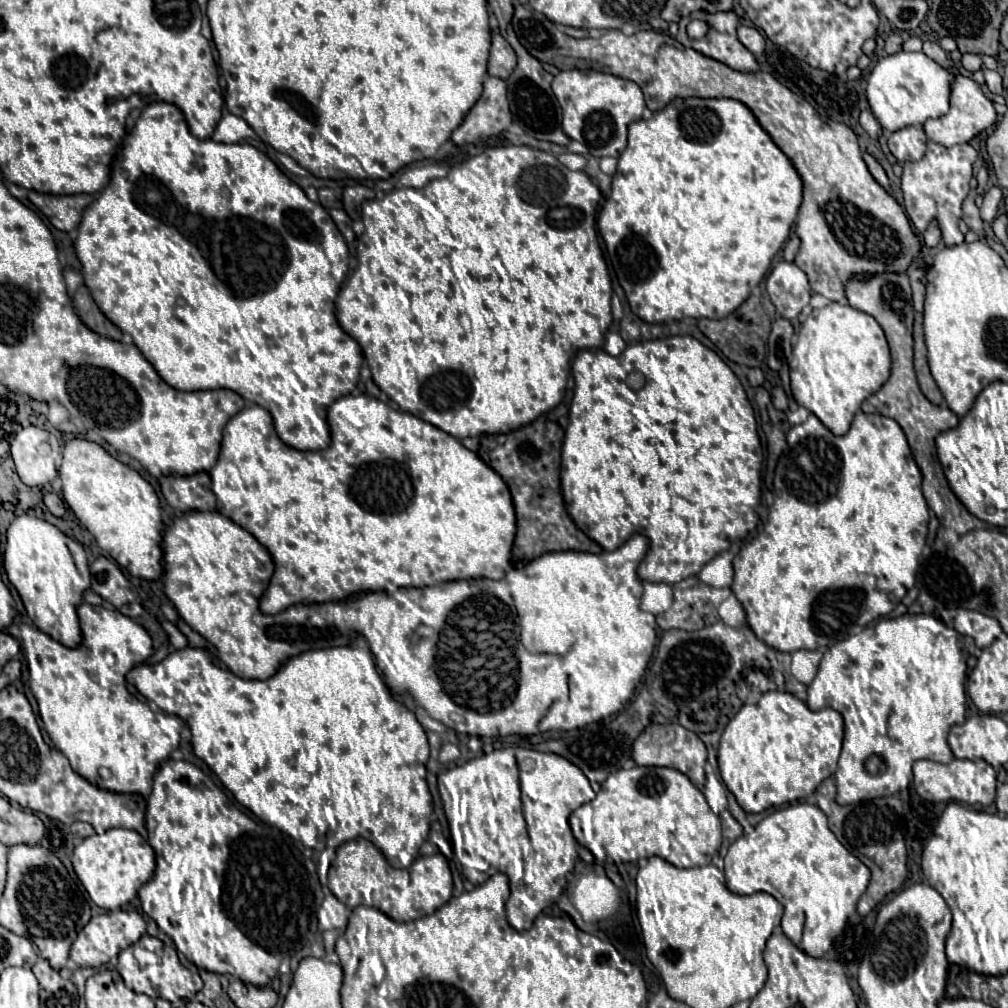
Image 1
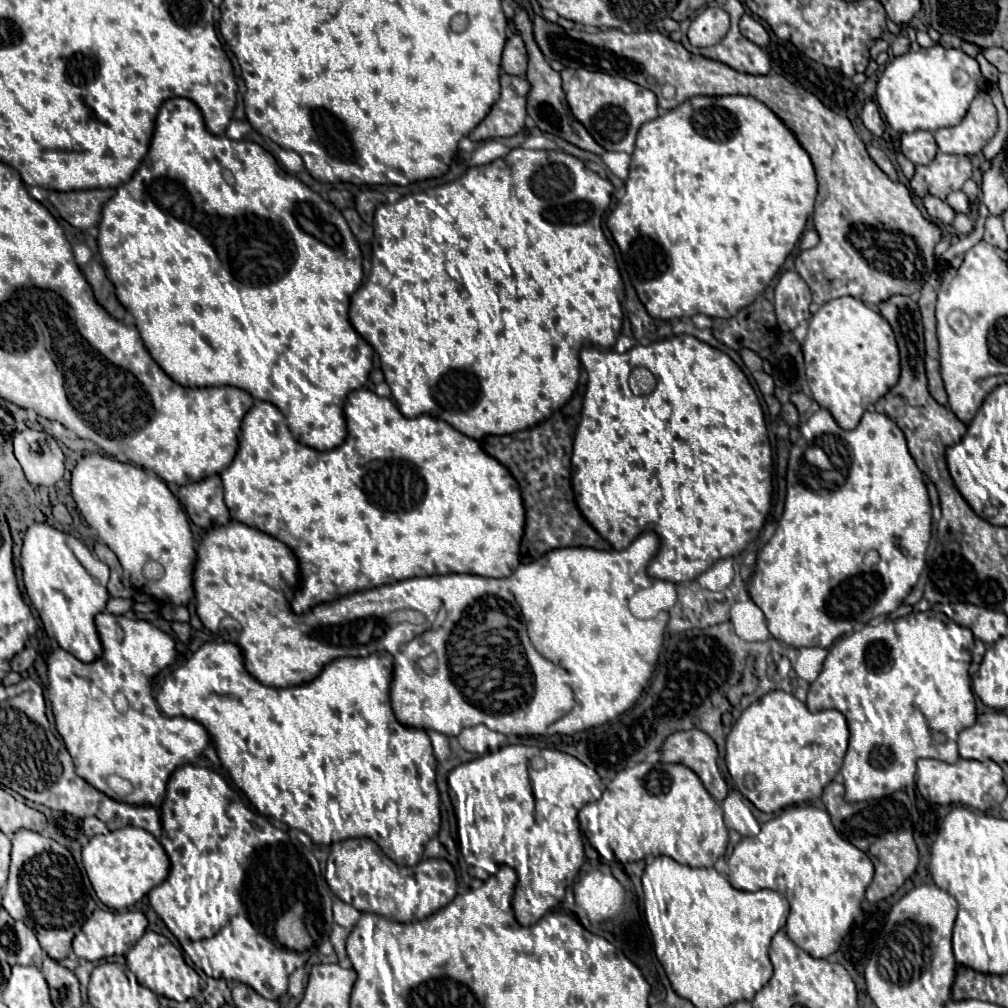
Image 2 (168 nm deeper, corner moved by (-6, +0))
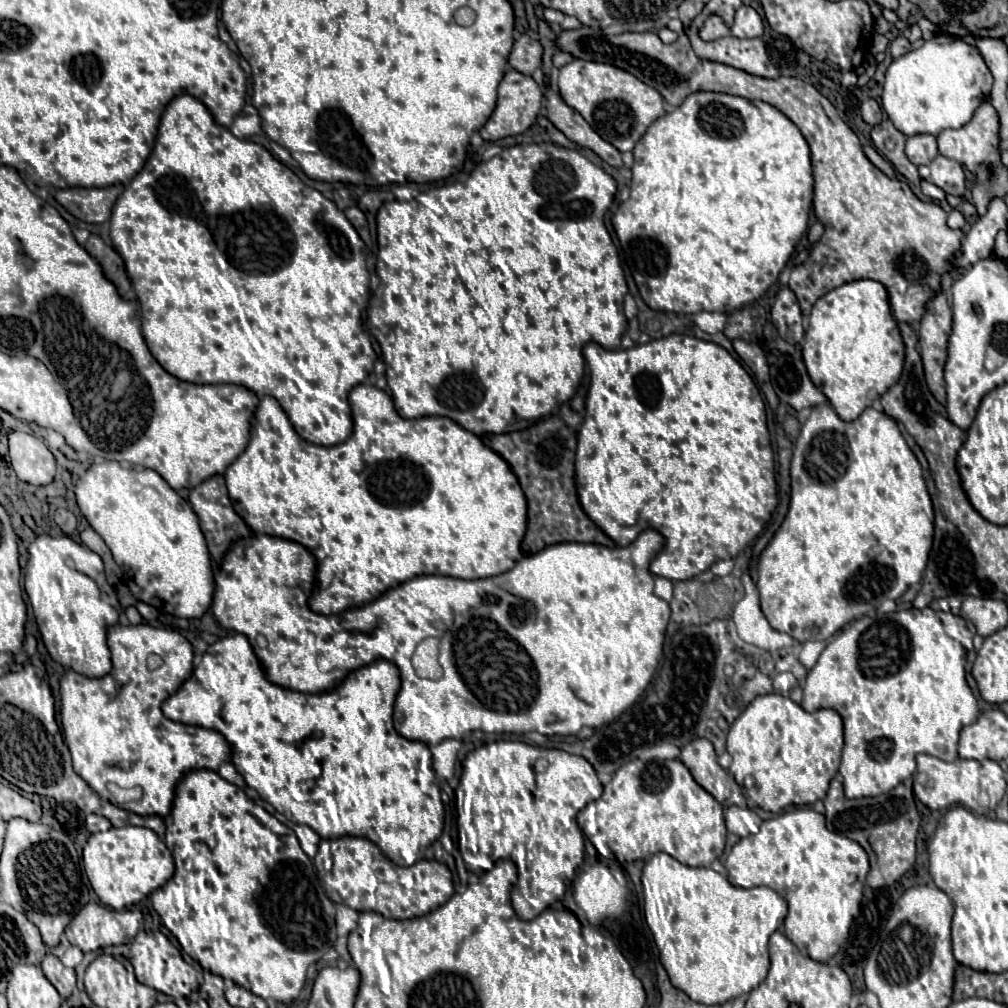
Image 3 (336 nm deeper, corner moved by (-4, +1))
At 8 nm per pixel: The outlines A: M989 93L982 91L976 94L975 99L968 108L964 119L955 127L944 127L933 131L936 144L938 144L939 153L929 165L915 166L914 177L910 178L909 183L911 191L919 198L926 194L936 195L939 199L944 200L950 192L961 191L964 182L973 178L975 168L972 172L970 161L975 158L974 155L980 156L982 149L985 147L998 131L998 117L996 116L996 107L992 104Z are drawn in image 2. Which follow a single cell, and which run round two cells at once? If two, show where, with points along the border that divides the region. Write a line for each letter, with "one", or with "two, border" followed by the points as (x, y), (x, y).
A: two, border (940, 152), (966, 154), (972, 157)

